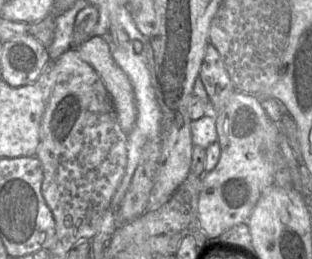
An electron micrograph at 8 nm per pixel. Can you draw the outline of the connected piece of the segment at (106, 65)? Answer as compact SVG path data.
M93 36L81 43L79 46L72 48L77 48L81 58L93 67L93 69L96 71L96 73L103 81L104 86L111 98L120 127L124 133L129 134L135 127L137 120L137 107L134 90L127 74L116 64L115 60L113 59L108 42L104 40L102 37Z

